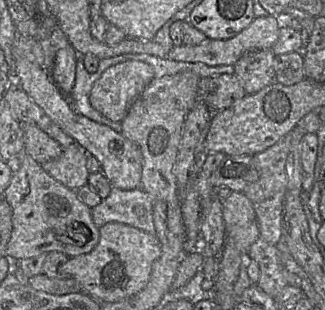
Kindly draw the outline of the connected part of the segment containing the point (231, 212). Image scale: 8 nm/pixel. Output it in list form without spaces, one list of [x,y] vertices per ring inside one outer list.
[[[232,192],[223,200],[223,214],[226,235],[246,255],[250,246],[260,237],[253,203],[244,192]]]

